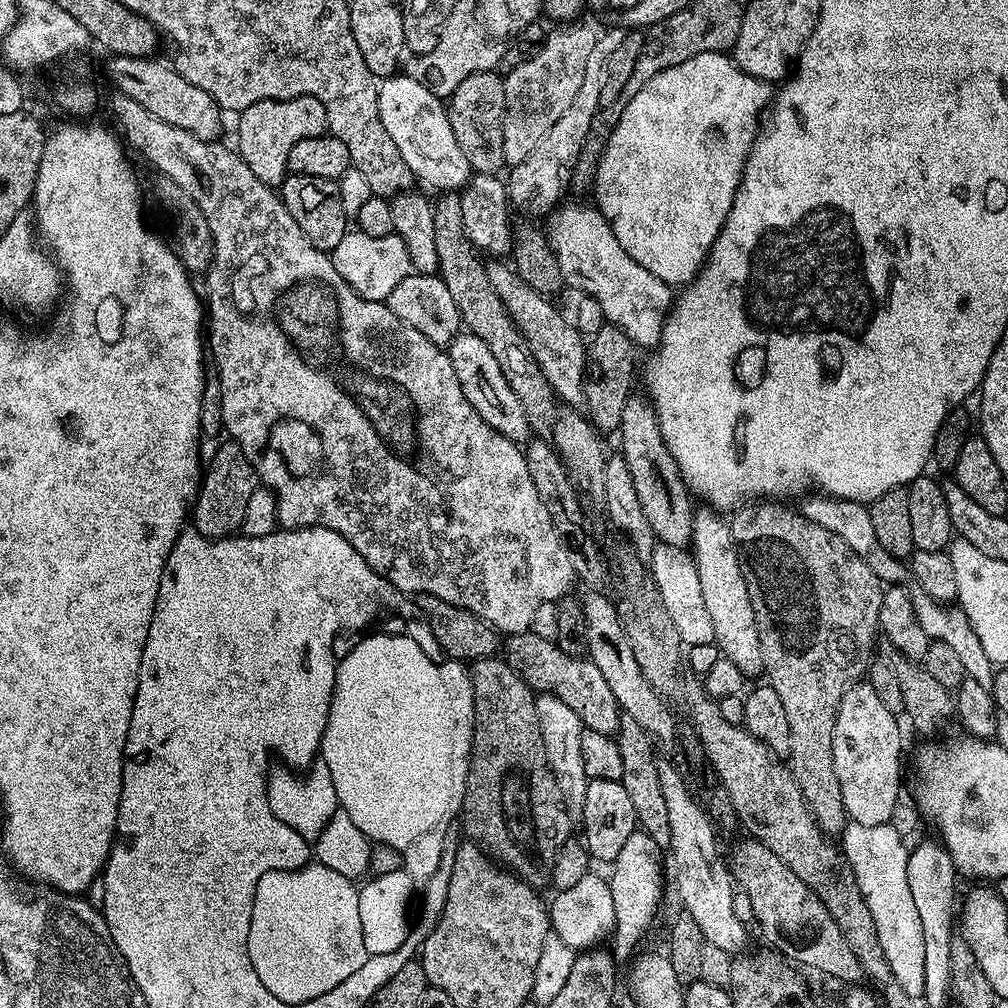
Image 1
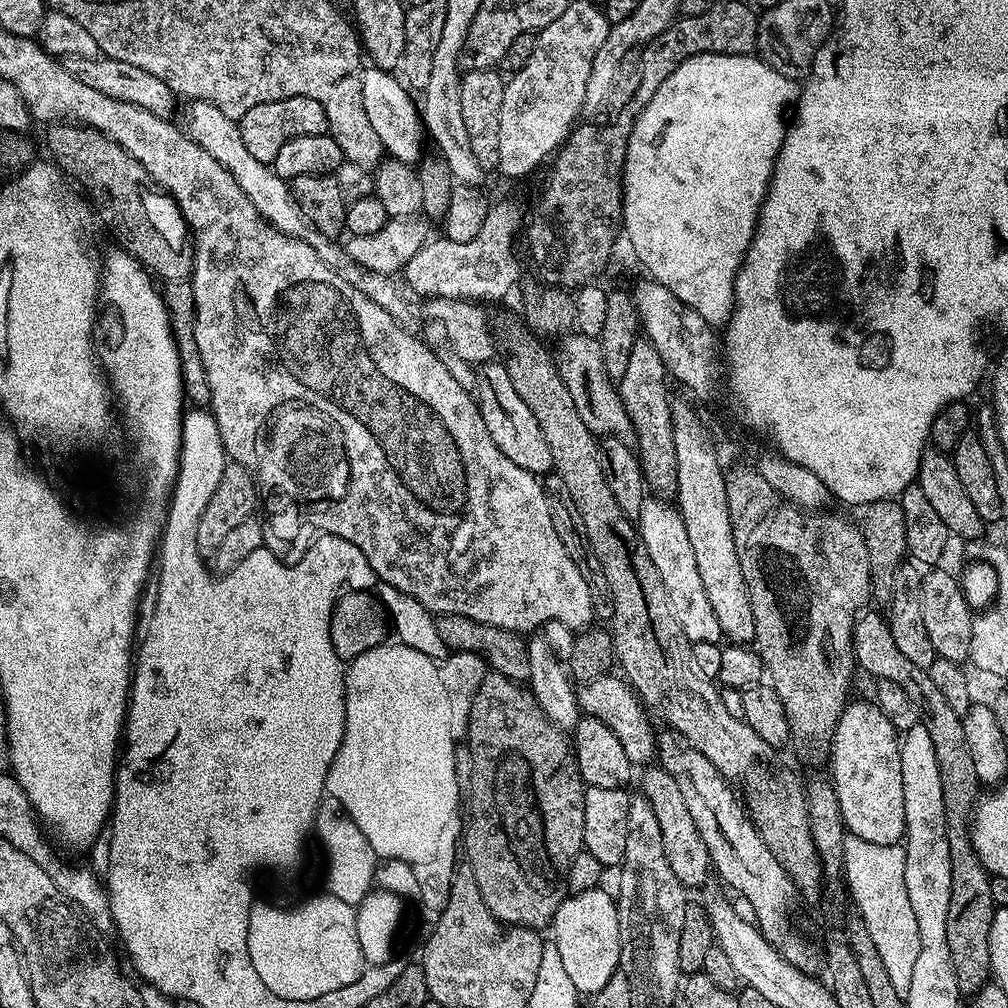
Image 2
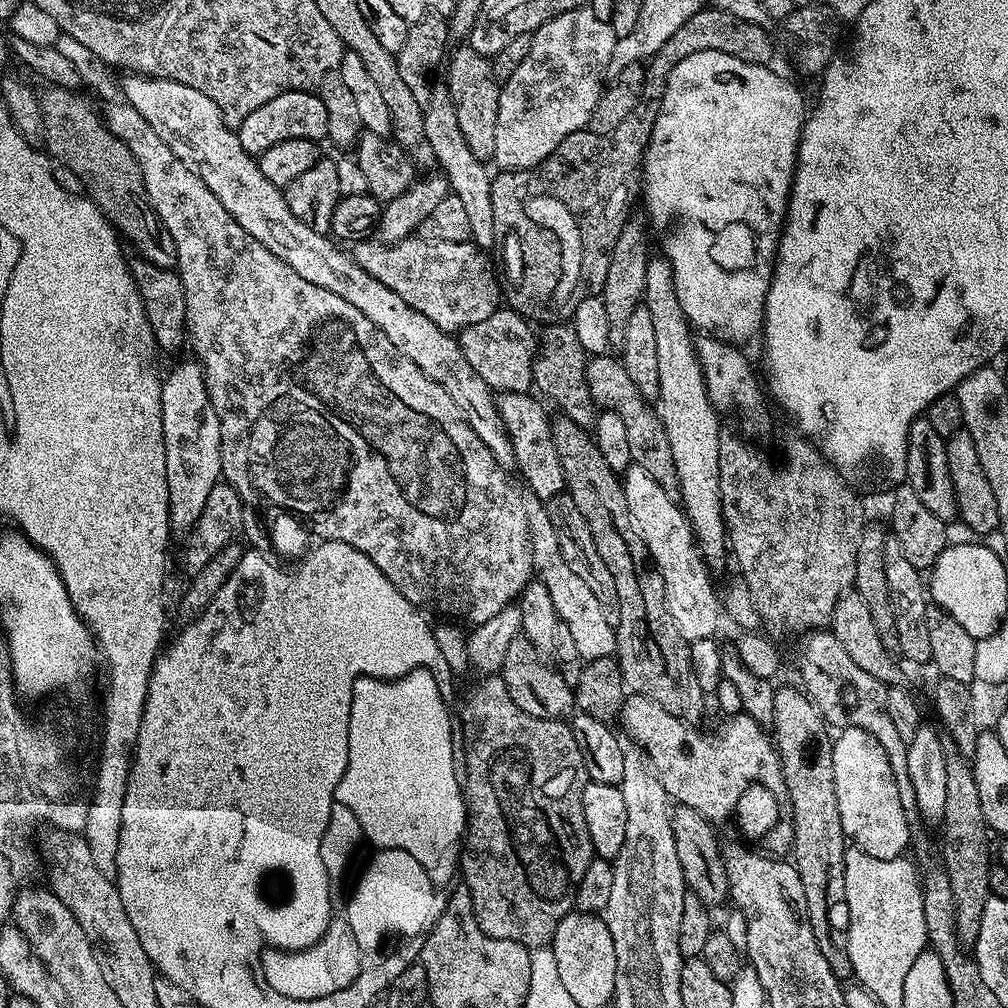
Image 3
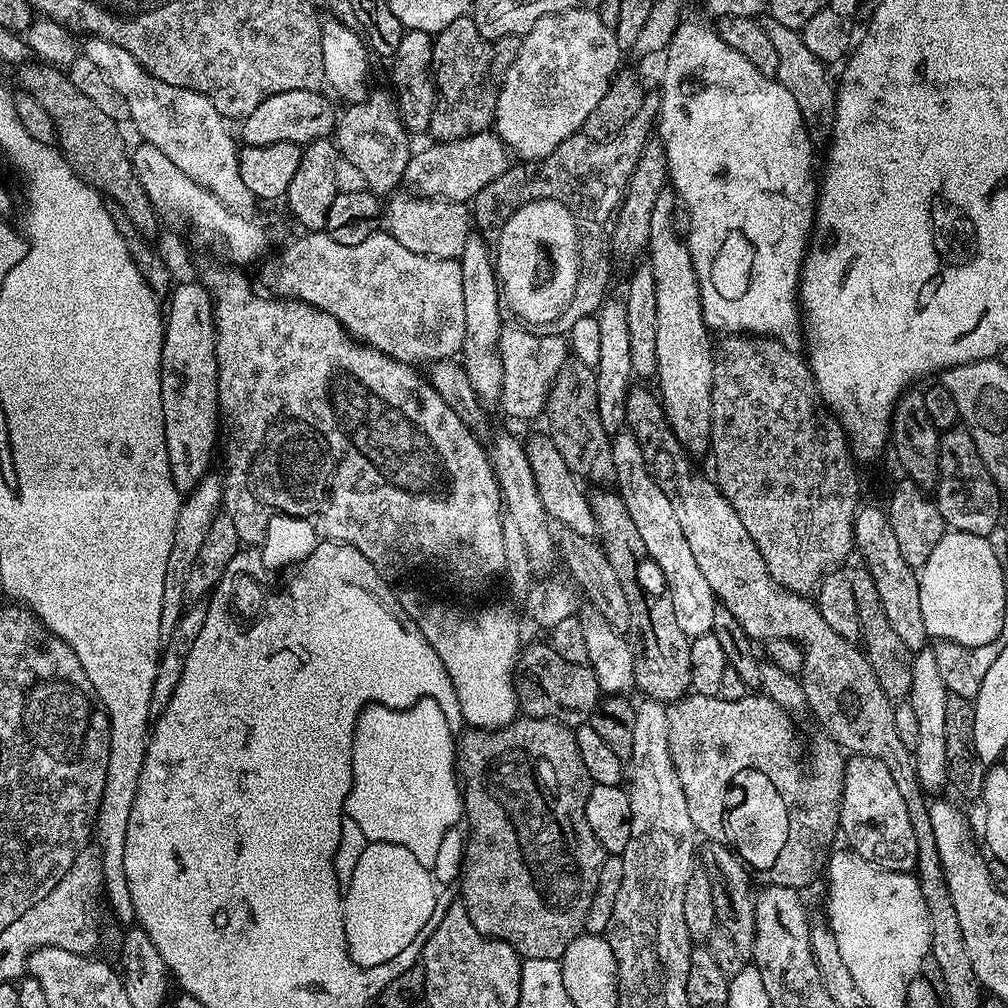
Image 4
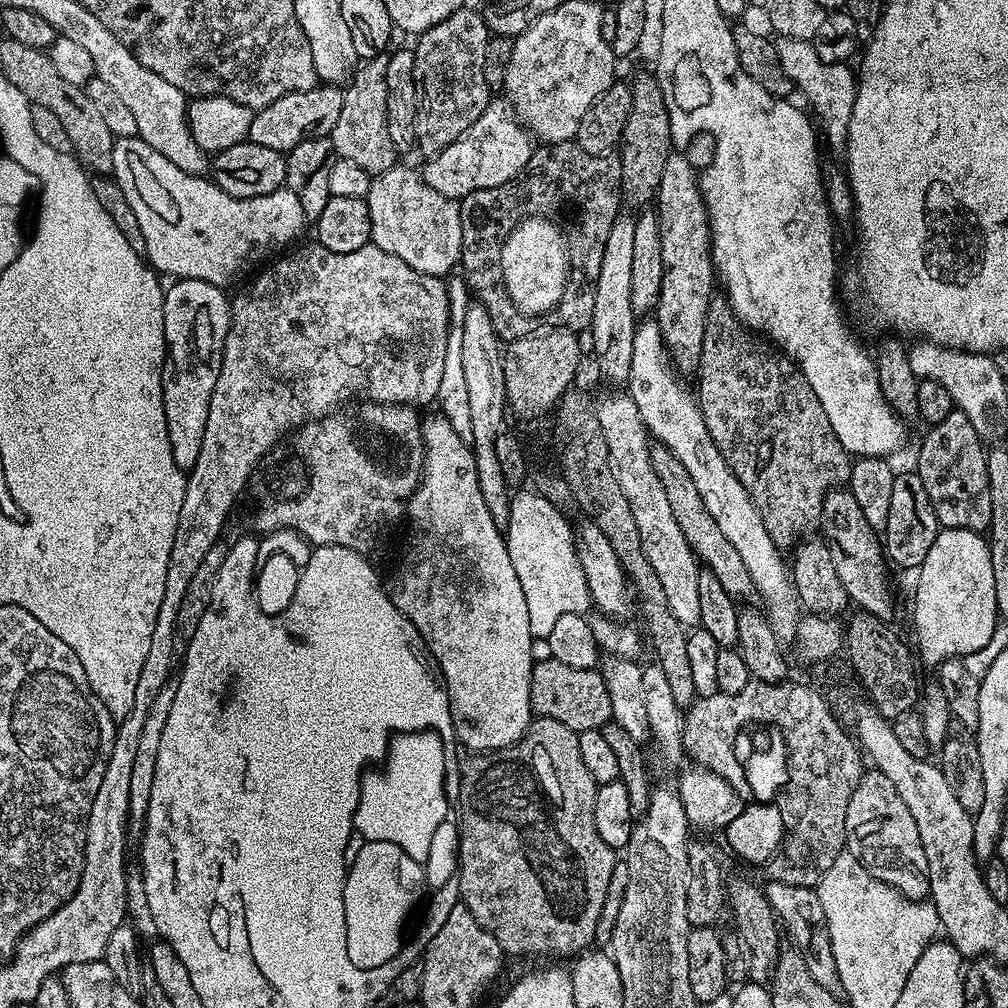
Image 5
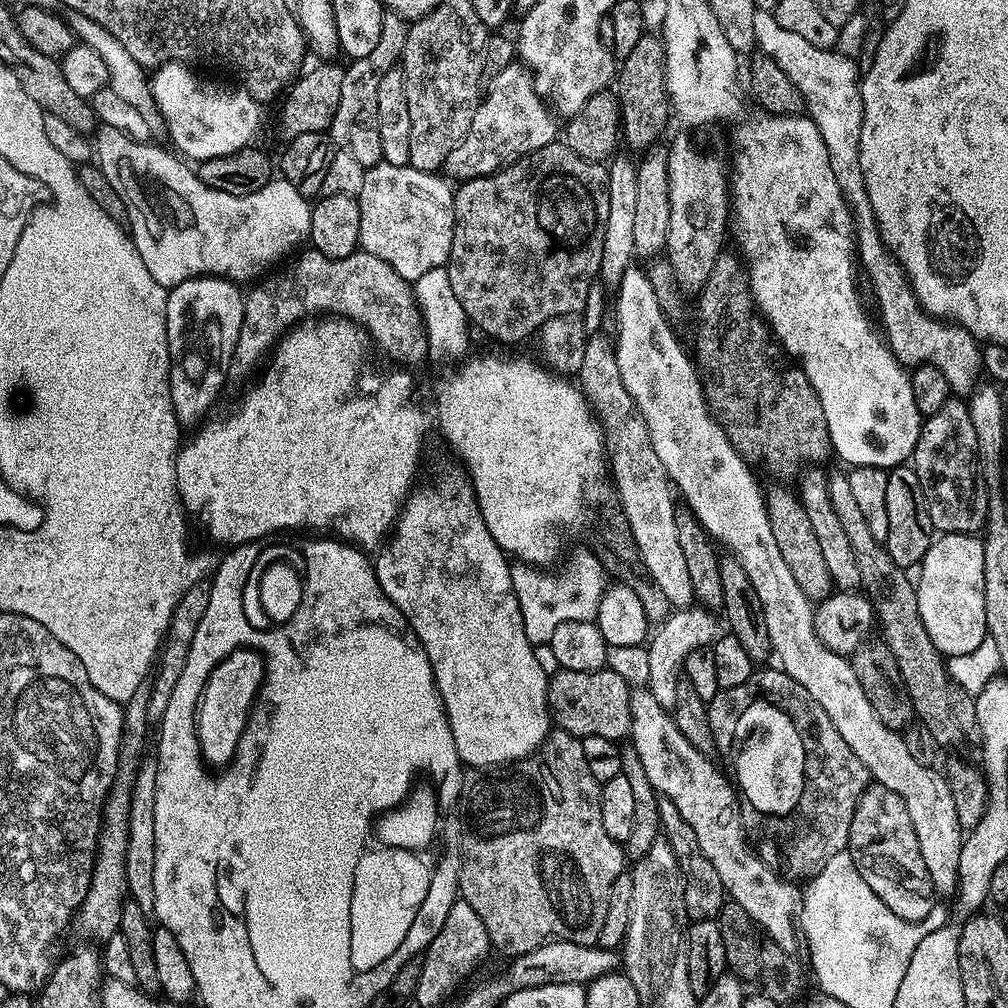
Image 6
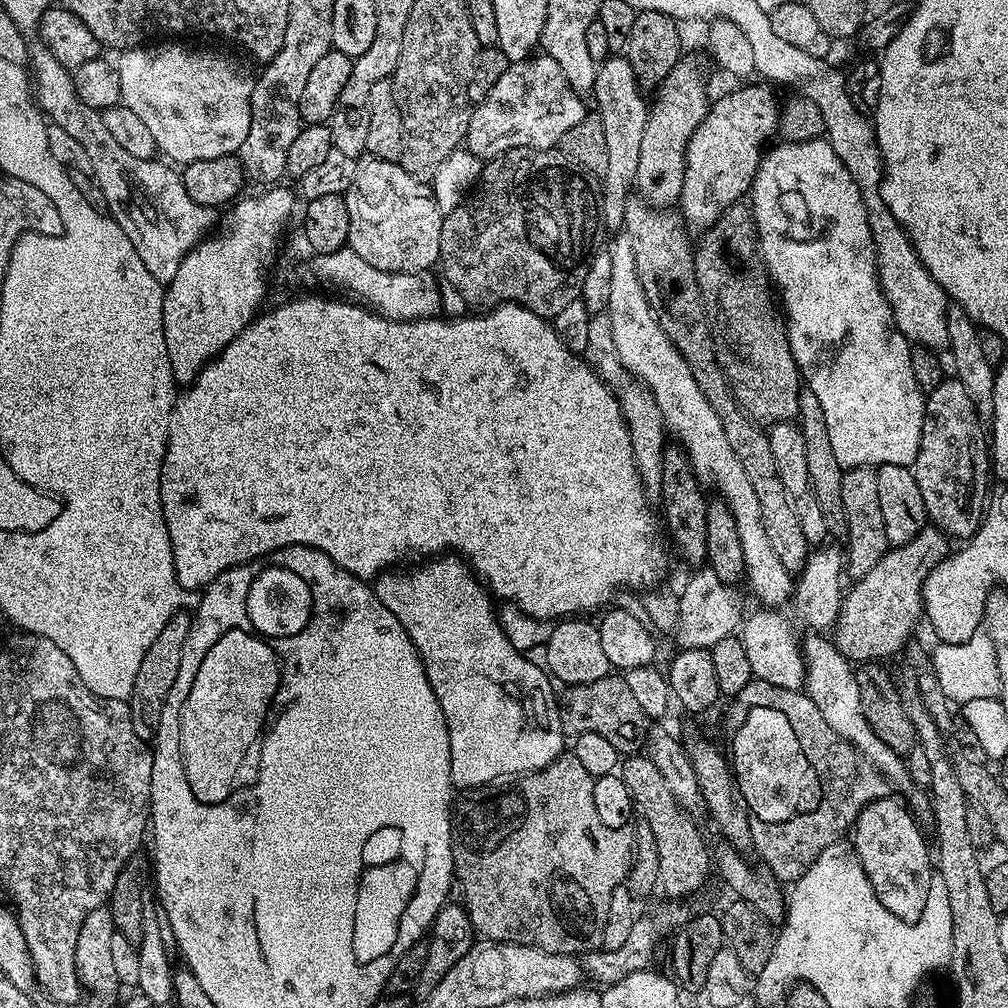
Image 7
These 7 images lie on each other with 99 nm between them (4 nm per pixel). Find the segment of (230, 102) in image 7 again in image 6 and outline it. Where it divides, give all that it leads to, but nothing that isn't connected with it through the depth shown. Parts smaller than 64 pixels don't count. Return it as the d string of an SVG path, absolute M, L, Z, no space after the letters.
M173 62L161 64L159 68L151 73L150 83L152 85L152 97L156 103L156 110L164 119L166 136L172 139L171 147L181 157L192 162L203 162L229 156L249 147L260 128L261 101L255 100L242 86L231 88L228 84L211 84L208 80L199 80L189 65Z

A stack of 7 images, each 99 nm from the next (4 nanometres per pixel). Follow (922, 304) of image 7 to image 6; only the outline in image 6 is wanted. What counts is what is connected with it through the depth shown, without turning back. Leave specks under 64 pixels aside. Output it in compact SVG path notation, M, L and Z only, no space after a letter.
M864 230L857 231L856 233L856 250L858 253L858 264L862 269L863 275L868 278L873 286L873 294L875 296L875 307L880 307L880 318L884 322L884 328L882 324L882 334L888 342L889 348L891 348L892 353L895 354L900 363L905 366L915 366L918 364L929 364L930 366L936 367L938 370L942 370L942 375L946 377L946 382L950 382L953 393L960 398L968 398L972 395L977 384L981 383L982 380L982 348L978 343L975 336L971 334L964 328L960 327L959 324L954 324L946 320L941 320L938 316L931 316L926 309L918 302L918 298L914 294L914 290L910 286L908 281L908 275L904 273L904 268L896 261L896 256L891 250L889 250L886 245L884 245L884 239L879 230L871 230L872 232L864 232Z

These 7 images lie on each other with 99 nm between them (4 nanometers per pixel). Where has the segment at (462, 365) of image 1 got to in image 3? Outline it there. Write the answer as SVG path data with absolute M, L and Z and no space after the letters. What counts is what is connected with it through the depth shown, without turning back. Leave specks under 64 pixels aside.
M500 392L496 396L496 409L510 438L510 446L514 446L515 471L520 472L519 479L526 485L527 491L545 502L565 491L562 462L558 459L558 446L554 446L549 409L528 392Z

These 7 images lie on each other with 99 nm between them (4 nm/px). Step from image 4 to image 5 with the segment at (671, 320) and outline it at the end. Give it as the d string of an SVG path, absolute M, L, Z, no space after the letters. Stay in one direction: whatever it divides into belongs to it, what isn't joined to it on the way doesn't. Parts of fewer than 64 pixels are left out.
M673 154L670 158L666 158L666 168L662 173L661 184L658 186L655 193L654 211L658 222L660 223L660 233L662 234L662 266L664 267L664 273L662 274L662 290L660 291L660 297L656 303L654 309L654 318L658 322L658 326L662 330L662 338L666 342L668 347L668 353L672 359L673 364L676 366L677 372L681 374L687 374L687 372L695 373L700 366L700 355L702 354L702 334L706 334L706 318L708 317L708 301L712 299L714 295L714 289L712 289L712 280L717 279L715 268L712 266L712 231L708 225L708 208L704 204L704 194L700 191L700 181L698 179L697 169L692 169L692 164L686 157L680 156L680 154Z

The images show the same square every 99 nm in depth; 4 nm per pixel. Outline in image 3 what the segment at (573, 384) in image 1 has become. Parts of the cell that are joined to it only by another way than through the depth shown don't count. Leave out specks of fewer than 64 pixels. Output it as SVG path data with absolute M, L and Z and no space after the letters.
M611 354L593 355L585 363L586 382L592 395L592 402L597 409L610 410L622 418L626 426L626 435L630 442L630 454L632 463L642 466L654 482L658 482L667 492L679 493L680 483L674 470L674 454L670 454L670 438L666 438L666 430L662 426L660 416L655 407L634 386L630 374L626 374L624 365L620 363L615 355Z

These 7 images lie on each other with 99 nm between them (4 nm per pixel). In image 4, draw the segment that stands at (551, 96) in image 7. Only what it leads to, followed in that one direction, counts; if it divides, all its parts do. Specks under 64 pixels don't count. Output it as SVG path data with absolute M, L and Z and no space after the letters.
M492 130L479 132L460 140L434 142L430 147L417 149L413 153L406 166L404 184L420 198L468 202L491 180L498 178L507 170L510 166L508 156L510 157L510 150Z

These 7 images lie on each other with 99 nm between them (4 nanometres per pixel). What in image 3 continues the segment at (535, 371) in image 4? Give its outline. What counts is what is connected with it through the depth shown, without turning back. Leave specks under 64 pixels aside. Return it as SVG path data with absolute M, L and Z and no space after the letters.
M497 308L488 319L472 323L458 333L460 349L474 372L496 392L528 392L532 383L532 368L538 354L535 331L516 312Z

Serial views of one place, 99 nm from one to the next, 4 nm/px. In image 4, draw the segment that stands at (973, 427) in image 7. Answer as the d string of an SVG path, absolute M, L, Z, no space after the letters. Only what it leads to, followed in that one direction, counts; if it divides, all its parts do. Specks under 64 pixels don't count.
M963 426L943 429L937 450L938 472L934 483L934 499L945 525L957 534L965 532L968 536L987 538L1001 523L1002 493L994 478L990 478L990 470L986 470L970 430Z

